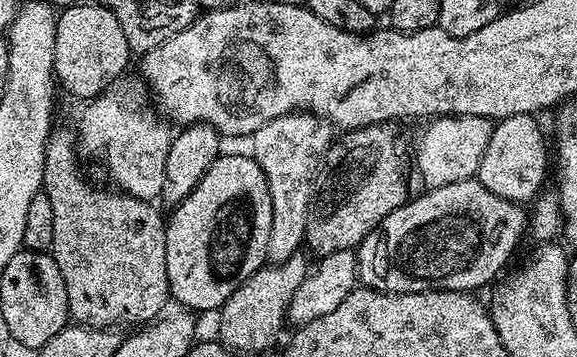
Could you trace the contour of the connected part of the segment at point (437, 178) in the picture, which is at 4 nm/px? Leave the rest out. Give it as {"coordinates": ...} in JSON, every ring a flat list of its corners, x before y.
{"coordinates":[[435,117,425,122,426,130,418,137,418,146,412,149,412,165,418,168,426,189,444,187,448,183,460,183,471,180,480,167,480,159,484,155,484,147,488,147,488,139,492,139,495,122,488,117]]}

